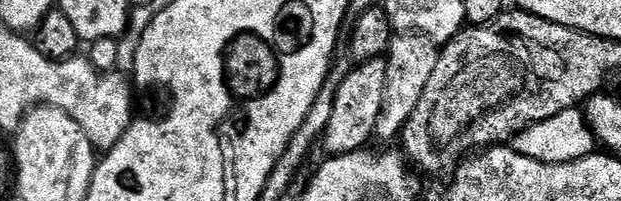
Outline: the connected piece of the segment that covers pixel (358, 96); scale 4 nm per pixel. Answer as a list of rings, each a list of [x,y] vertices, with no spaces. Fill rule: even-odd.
[[[375,59],[353,66],[348,76],[336,89],[334,97],[334,113],[330,113],[330,121],[322,136],[322,147],[328,150],[329,156],[349,155],[355,151],[363,151],[373,142],[378,117],[384,111],[384,90],[386,89],[387,62]]]

